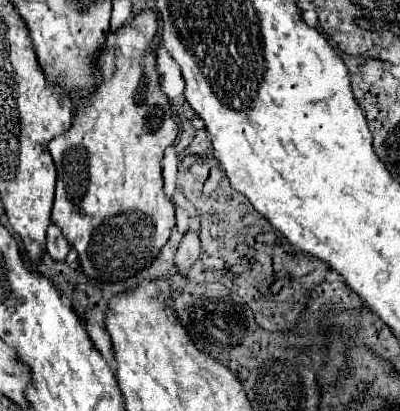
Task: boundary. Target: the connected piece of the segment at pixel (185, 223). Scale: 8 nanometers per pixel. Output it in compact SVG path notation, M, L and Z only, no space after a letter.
M175 206L175 217L178 231L181 235L184 235L189 229L190 218L187 212L178 206Z

